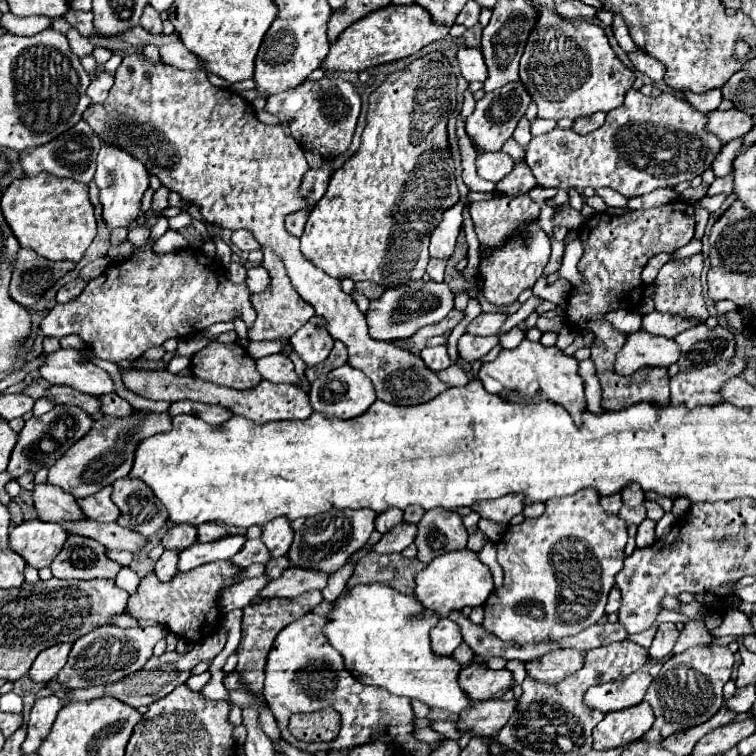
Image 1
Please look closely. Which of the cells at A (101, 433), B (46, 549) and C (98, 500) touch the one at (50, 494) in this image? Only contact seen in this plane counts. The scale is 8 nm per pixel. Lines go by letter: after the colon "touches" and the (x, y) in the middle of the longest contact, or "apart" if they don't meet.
A: touches (63, 490)
B: touches (50, 522)
C: touches (80, 508)

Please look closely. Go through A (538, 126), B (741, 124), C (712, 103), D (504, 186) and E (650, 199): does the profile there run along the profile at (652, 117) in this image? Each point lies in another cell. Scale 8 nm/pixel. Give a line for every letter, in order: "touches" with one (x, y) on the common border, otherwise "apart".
A: touches (545, 132)
B: touches (712, 132)
C: touches (692, 105)
D: touches (531, 171)
E: touches (651, 191)

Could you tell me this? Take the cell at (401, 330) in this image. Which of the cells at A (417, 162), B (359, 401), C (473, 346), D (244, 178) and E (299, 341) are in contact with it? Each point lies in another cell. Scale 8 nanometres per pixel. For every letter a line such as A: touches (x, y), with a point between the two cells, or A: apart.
A: touches (403, 284)
B: apart
C: apart
D: touches (370, 335)
E: apart

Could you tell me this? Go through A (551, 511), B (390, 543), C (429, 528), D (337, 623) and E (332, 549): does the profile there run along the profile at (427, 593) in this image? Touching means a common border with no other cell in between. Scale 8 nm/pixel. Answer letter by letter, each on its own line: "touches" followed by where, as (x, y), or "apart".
A: touches (488, 597)
B: apart
C: touches (444, 553)
D: touches (421, 609)
E: apart

